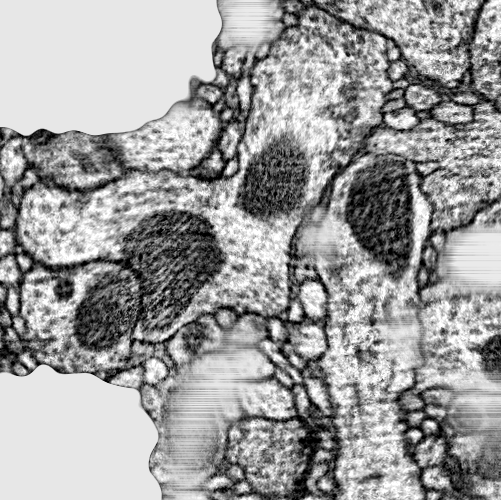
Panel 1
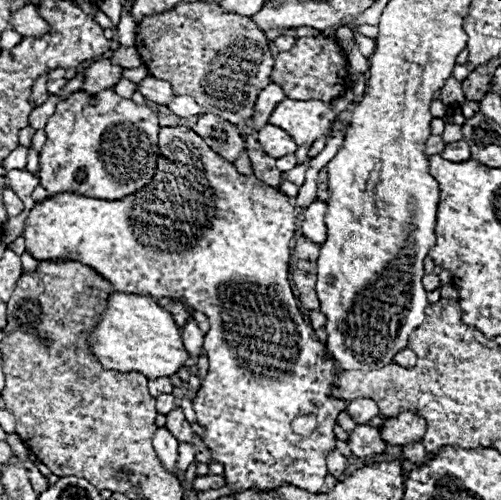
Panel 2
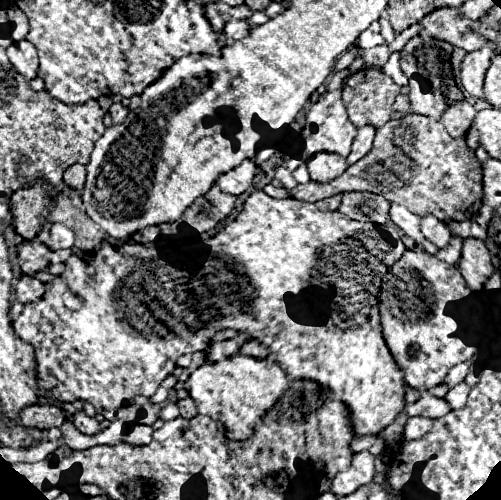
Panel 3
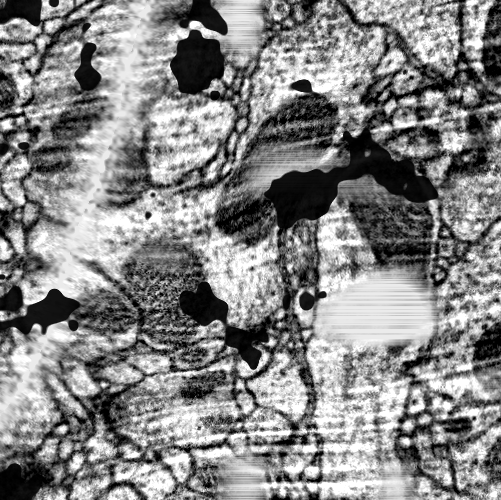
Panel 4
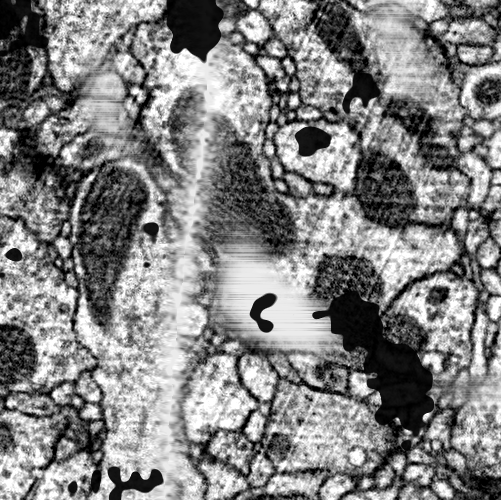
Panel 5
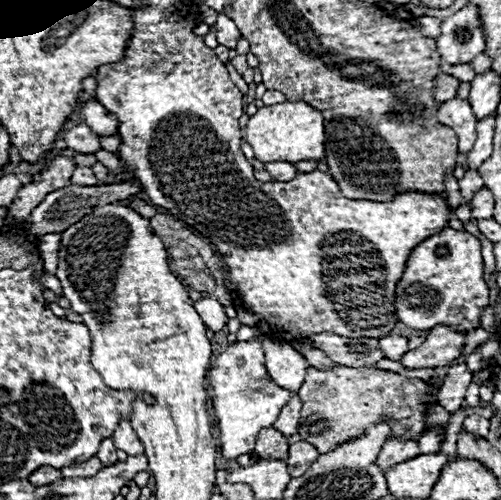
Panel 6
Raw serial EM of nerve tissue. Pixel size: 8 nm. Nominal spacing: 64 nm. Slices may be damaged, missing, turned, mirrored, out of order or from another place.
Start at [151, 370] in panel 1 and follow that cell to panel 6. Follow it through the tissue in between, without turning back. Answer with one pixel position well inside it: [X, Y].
[394, 346]

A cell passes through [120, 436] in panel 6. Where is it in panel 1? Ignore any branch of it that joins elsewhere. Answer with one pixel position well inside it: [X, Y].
[415, 403]

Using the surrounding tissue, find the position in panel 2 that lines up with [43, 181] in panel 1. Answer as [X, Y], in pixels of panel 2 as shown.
[40, 267]

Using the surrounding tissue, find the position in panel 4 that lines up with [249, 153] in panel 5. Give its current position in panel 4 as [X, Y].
[257, 132]

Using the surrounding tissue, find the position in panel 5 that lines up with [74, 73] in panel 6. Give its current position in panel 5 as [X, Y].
[120, 28]

